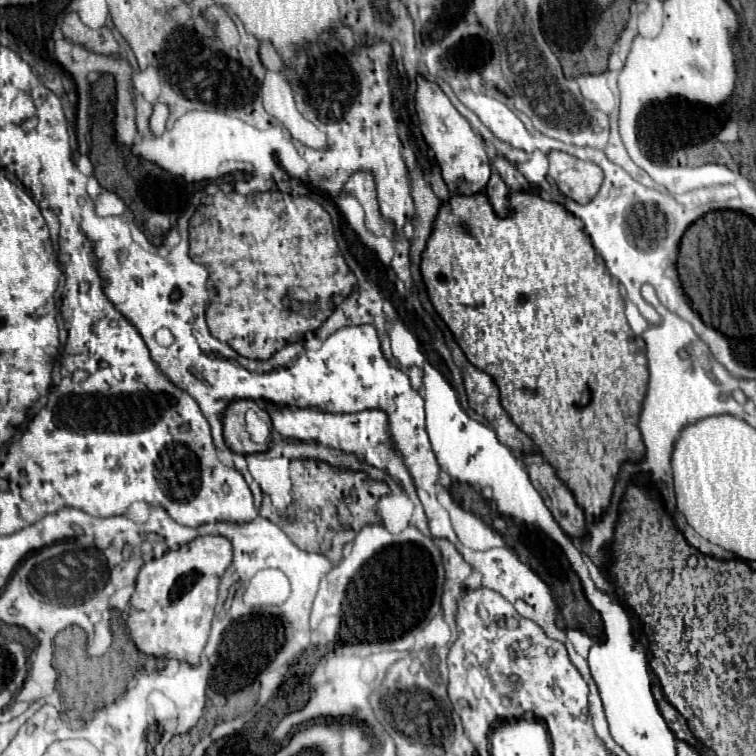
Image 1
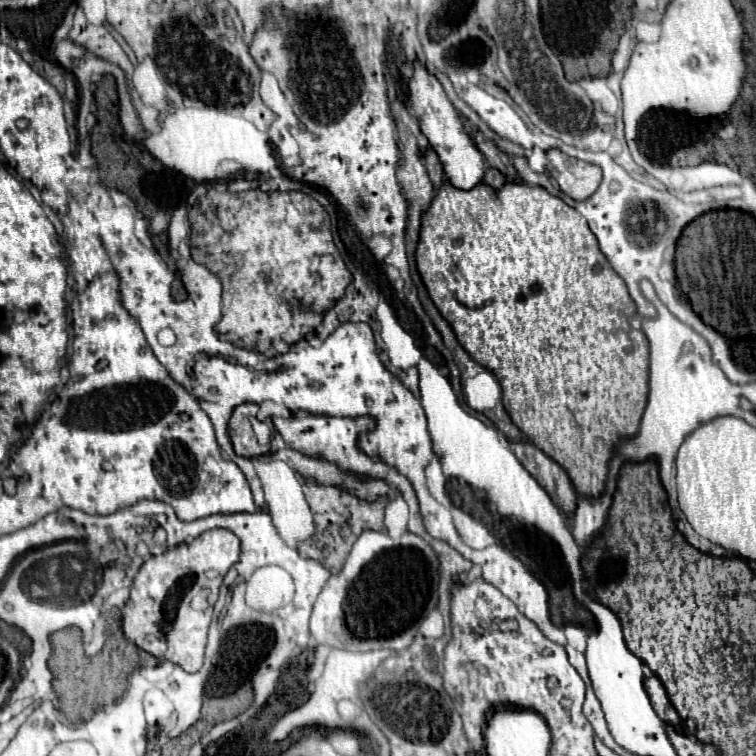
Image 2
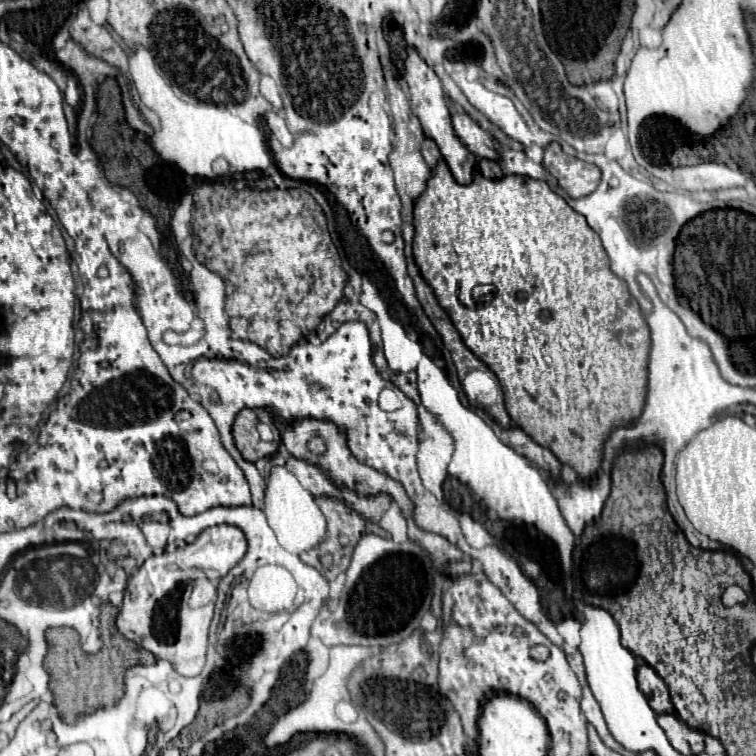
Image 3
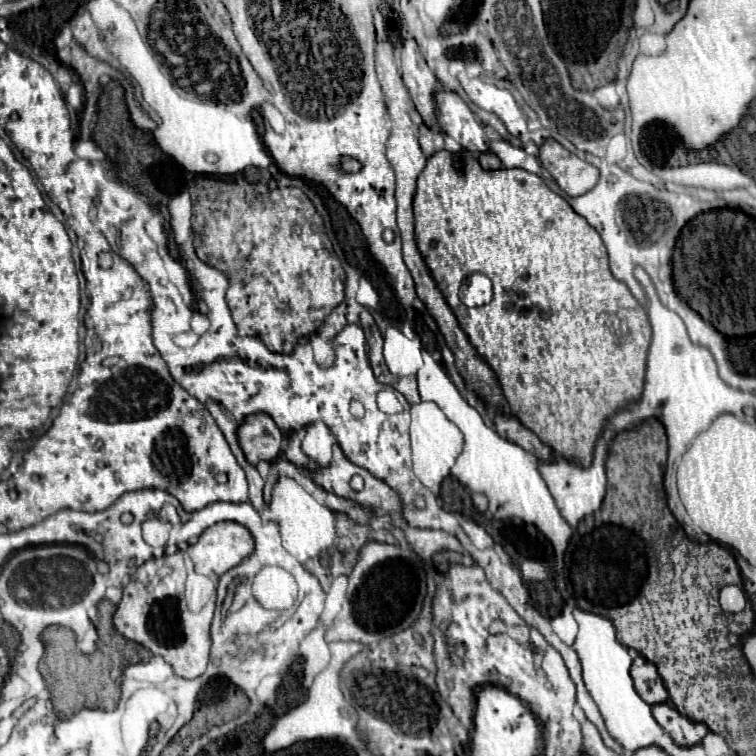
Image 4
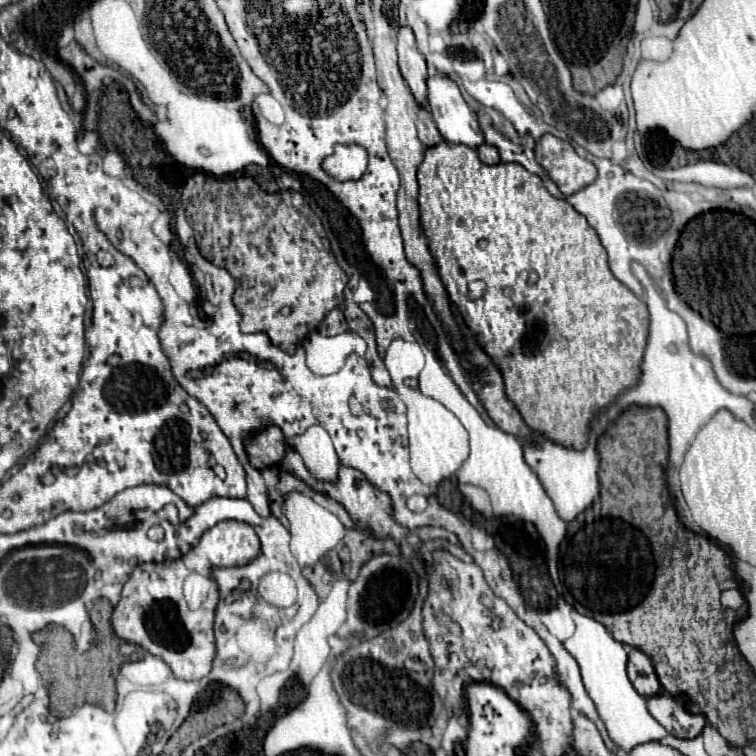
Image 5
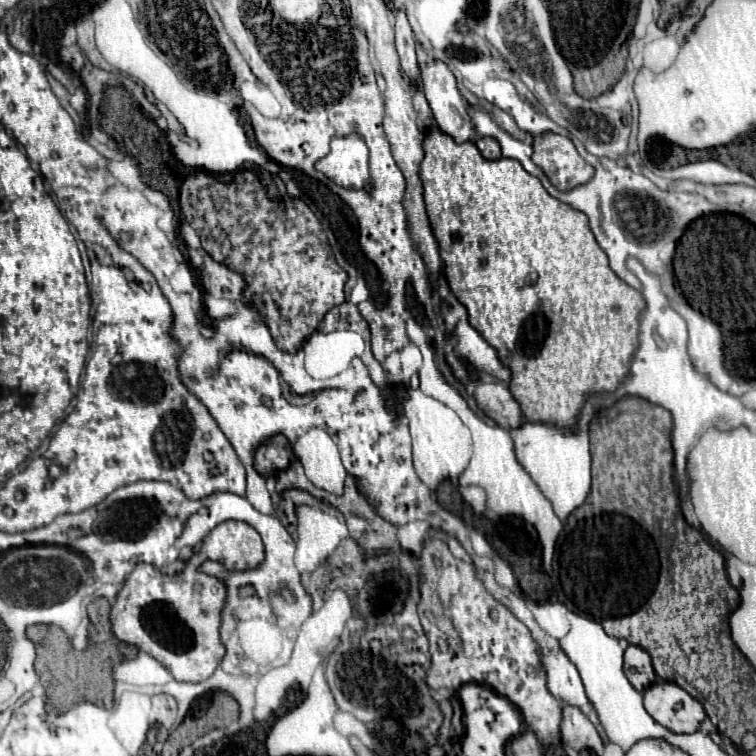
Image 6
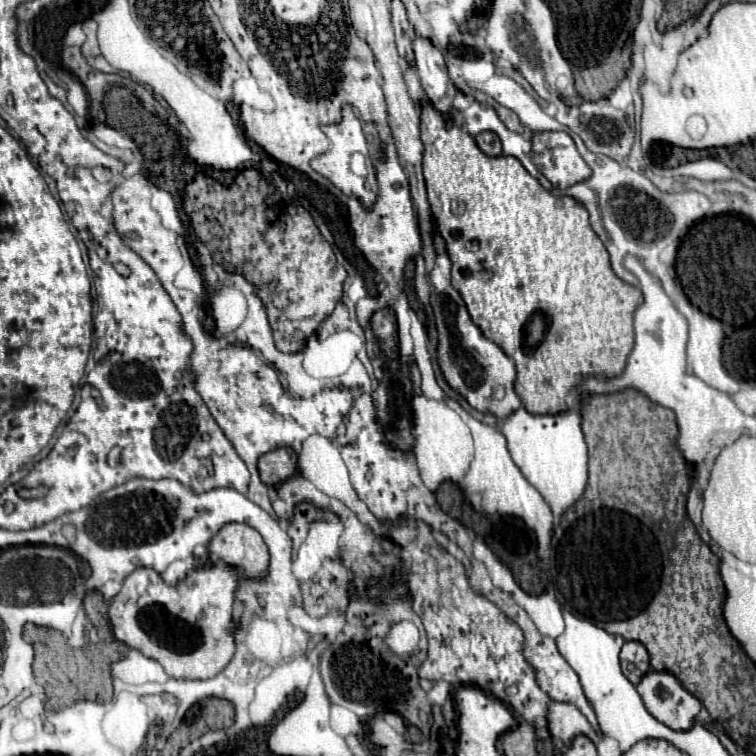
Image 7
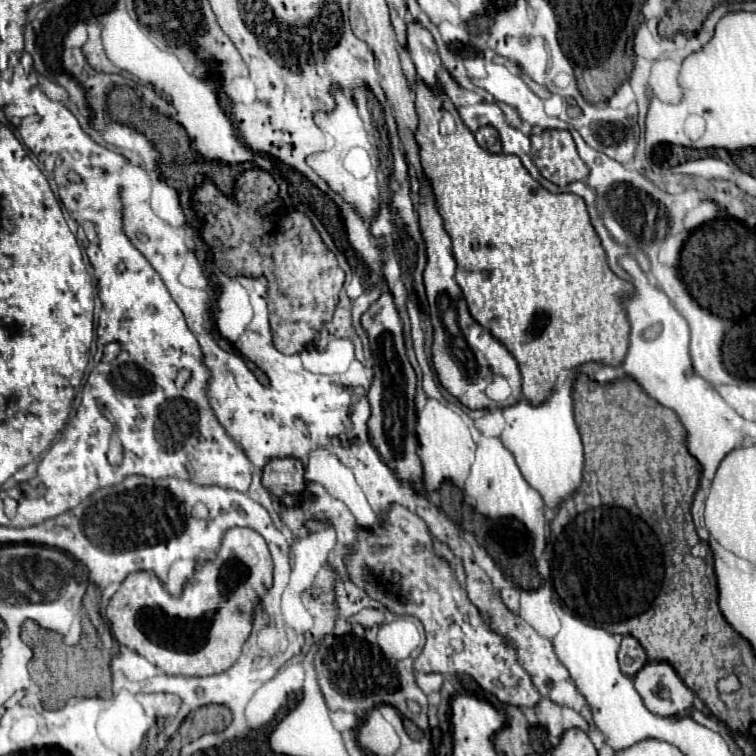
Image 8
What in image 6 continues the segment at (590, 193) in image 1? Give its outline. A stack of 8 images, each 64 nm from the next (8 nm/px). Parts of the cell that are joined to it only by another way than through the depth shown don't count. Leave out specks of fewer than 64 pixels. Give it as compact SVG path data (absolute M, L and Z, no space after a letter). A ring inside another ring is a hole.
M554 132L534 138L532 160L562 192L570 192L570 188L582 186L594 176L594 168L576 152L572 140Z

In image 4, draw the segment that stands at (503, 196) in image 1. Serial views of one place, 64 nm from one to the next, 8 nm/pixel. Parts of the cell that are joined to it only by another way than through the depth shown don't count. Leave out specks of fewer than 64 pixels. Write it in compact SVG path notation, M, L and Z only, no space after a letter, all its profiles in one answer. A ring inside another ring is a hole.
M492 152L480 154L480 156L478 156L478 162L480 162L480 166L482 166L484 170L500 170L500 168L502 168L498 156L494 156Z

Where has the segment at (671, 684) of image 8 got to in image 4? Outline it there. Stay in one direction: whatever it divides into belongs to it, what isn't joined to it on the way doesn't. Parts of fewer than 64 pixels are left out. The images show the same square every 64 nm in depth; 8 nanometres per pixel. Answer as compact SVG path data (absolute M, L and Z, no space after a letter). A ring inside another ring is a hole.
M656 704L652 706L652 714L662 724L662 728L672 736L672 740L682 748L692 748L700 744L708 732L706 724L696 724L684 718L672 704Z

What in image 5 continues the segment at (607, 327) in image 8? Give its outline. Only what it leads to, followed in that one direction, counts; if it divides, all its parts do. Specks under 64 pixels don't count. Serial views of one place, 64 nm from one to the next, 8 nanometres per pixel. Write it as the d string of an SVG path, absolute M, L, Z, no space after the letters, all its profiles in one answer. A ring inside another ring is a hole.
M442 142L426 150L426 158L418 168L418 186L420 186L420 194L418 194L420 226L422 226L422 234L428 240L428 248L436 262L440 280L446 288L450 302L458 308L458 314L462 316L466 328L470 328L478 346L492 358L492 362L502 372L508 400L518 408L520 416L534 432L540 432L544 438L564 448L574 448L574 450L586 448L590 420L598 412L606 410L626 388L634 388L634 384L638 384L638 364L642 364L642 352L646 348L646 332L648 332L646 304L640 298L636 298L630 288L626 288L620 280L614 278L614 274L608 268L606 250L600 244L596 230L586 222L586 218L578 214L570 204L566 204L566 200L554 198L544 188L542 180L536 174L530 174L528 170L524 170L520 164L500 162L496 166L486 166L478 160L476 150L462 144L450 148L446 142ZM472 280L484 280L488 284L488 290L484 298L476 302L466 302L466 284Z

